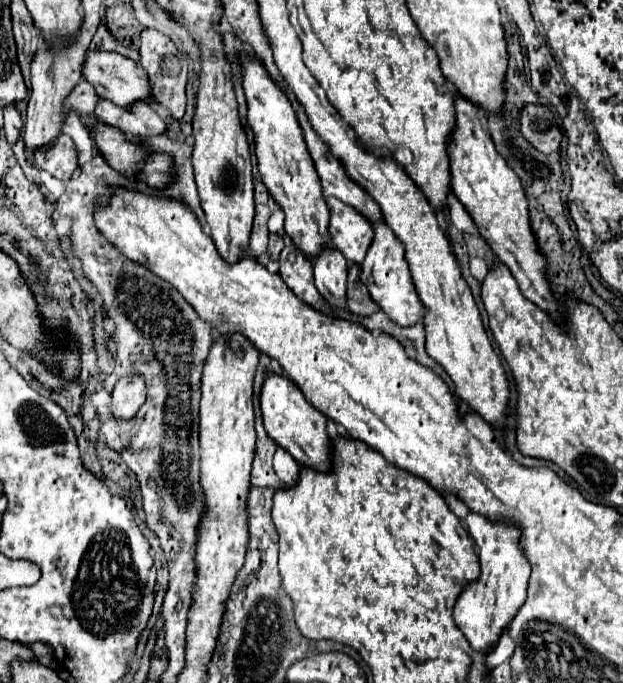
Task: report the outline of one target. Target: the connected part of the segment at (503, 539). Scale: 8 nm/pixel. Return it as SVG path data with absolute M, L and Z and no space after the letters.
M470 513L464 519L464 523L476 547L480 549L478 557L480 557L482 571L476 581L470 581L464 585L454 605L454 621L460 627L460 631L466 635L474 651L488 653L496 647L510 619L514 619L518 609L524 605L524 599L528 595L530 565L518 547L520 531L516 531L516 527L490 523L486 517L478 513Z

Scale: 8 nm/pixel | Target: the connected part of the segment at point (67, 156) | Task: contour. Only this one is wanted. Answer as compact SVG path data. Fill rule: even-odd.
M66 133L58 135L58 141L34 151L34 165L48 171L52 177L68 181L78 165L78 153L72 139Z

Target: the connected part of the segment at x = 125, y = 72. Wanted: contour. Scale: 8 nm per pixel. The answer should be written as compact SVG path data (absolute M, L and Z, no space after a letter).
M88 51L84 63L82 63L82 77L96 87L96 93L100 97L106 97L114 101L116 105L130 105L132 101L138 99L148 99L150 97L150 83L146 71L134 63L132 59L122 57L120 53L110 53L110 51Z

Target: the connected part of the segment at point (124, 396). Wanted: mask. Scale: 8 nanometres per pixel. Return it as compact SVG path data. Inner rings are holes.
M134 375L134 377L122 377L114 391L112 391L112 403L110 403L110 409L112 409L112 415L118 423L122 421L128 421L132 419L138 409L142 407L146 399L146 387L144 387L144 379Z

